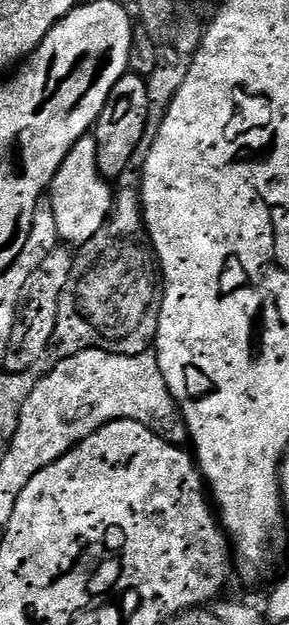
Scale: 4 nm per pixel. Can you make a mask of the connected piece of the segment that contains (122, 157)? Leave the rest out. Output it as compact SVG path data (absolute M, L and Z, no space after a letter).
M127 73L120 77L111 95L92 128L92 134L98 150L100 173L108 181L117 181L134 159L137 147L148 135L146 126L149 123L149 99L146 79L143 76Z

